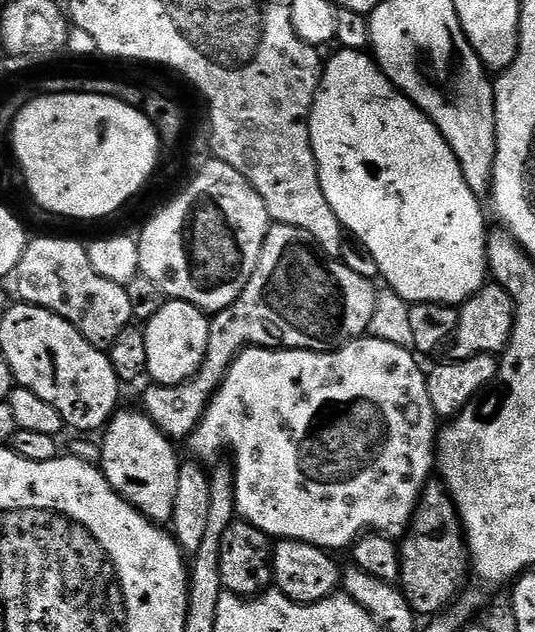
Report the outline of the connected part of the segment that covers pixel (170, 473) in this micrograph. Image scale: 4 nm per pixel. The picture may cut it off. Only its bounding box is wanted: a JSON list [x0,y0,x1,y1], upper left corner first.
[98,409,181,523]

